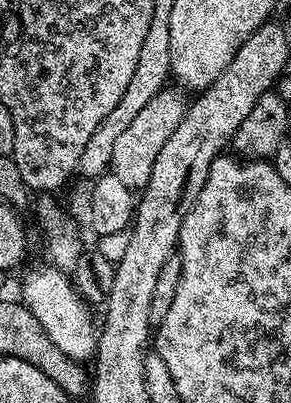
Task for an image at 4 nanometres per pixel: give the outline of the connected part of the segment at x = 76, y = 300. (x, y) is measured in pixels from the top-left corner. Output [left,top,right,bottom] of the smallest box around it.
[20,264,98,362]

